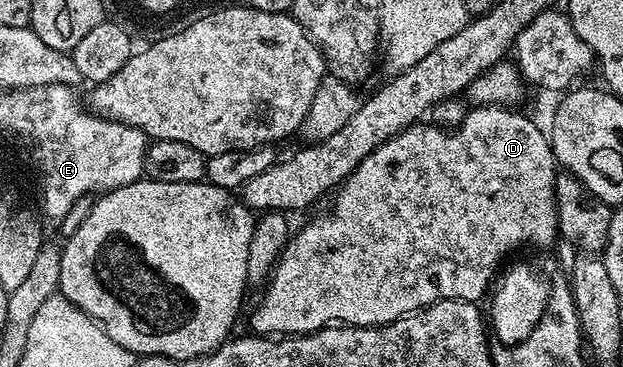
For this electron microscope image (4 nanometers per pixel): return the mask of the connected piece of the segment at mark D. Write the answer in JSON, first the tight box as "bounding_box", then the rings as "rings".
{"bounding_box":[250,106,559,336],"rings":[[[474,106],[467,109],[466,119],[455,130],[444,130],[441,126],[433,124],[415,124],[400,131],[387,142],[381,143],[337,187],[330,210],[316,215],[311,222],[304,223],[299,230],[297,227],[291,233],[289,242],[274,263],[274,269],[270,271],[270,277],[264,286],[266,291],[263,292],[258,307],[250,314],[250,326],[254,329],[251,331],[258,336],[289,336],[310,334],[313,330],[321,330],[323,326],[335,324],[383,326],[395,322],[397,318],[403,318],[405,314],[411,314],[413,310],[421,310],[422,307],[445,298],[462,298],[465,302],[478,302],[485,296],[486,289],[487,294],[491,289],[495,281],[494,269],[498,265],[503,265],[502,258],[508,257],[513,250],[518,250],[521,246],[552,245],[554,238],[559,237],[558,217],[554,207],[554,153],[547,131],[543,127],[541,130],[532,119],[525,118],[524,115],[517,114],[518,112],[517,109],[504,106]]]}

